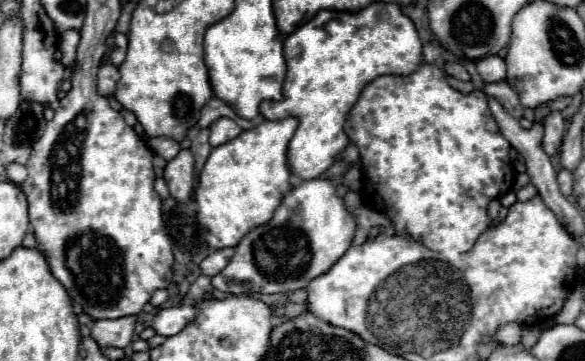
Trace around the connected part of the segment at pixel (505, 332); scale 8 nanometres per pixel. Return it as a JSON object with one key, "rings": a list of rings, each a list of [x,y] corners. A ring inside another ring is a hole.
{"rings":[[[508,323],[508,325],[502,325],[492,337],[488,337],[490,341],[500,341],[500,343],[514,343],[518,341],[522,335],[522,325],[518,323]]]}

